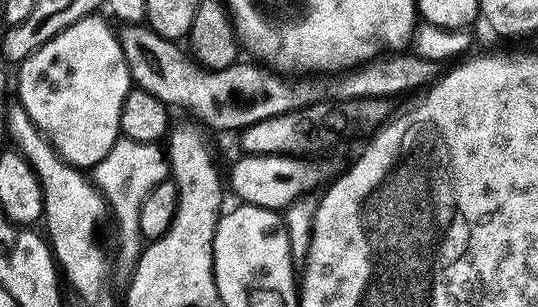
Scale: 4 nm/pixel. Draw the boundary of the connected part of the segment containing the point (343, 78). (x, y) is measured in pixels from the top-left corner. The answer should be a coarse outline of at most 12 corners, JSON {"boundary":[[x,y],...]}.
{"boundary":[[144,23],[118,36],[135,88],[209,130],[316,102],[423,90],[439,61],[384,55],[283,81],[243,59],[204,68]]}

